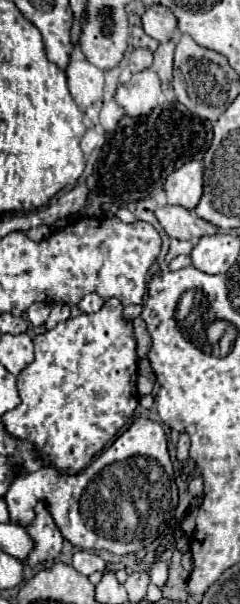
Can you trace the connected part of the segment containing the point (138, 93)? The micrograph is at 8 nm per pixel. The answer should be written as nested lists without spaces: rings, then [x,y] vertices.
[[[154,69],[134,73],[132,79],[116,91],[116,103],[124,109],[128,117],[148,115],[158,105],[158,99],[160,79]]]

